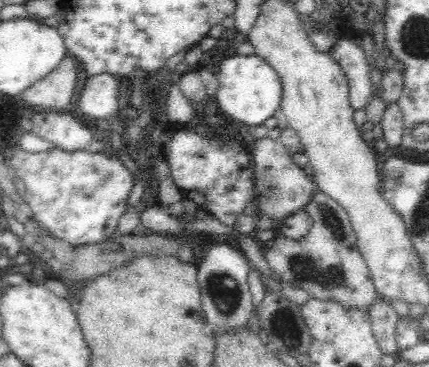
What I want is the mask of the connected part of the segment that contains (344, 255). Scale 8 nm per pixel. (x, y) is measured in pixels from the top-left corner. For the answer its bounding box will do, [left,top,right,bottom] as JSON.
[264,190,379,311]

